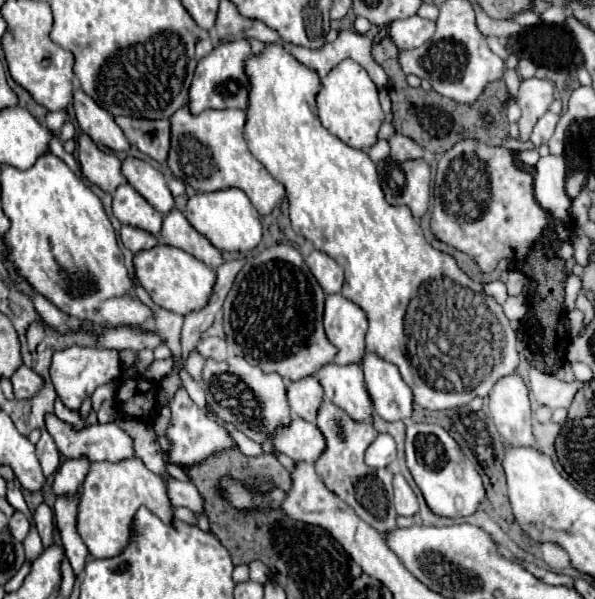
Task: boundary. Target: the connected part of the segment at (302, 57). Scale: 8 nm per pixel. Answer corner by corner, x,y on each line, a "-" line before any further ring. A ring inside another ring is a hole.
354,30
340,32
340,36
334,42
328,42
322,50
308,50
302,46
292,46
292,44
284,44
284,46
298,62
310,66
320,76
326,76
334,66
350,58
368,72
373,82
378,82
378,84
388,82
386,72
372,58
372,40

